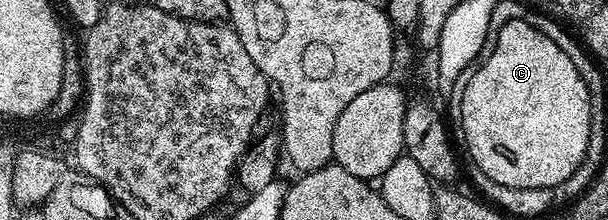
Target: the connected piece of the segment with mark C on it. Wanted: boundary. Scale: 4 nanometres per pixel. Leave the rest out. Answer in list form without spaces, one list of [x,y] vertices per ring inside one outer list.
[[[507,21],[503,29],[499,29],[499,37],[494,51],[492,51],[489,61],[484,62],[483,69],[480,69],[473,81],[467,85],[464,95],[463,107],[465,107],[465,147],[470,151],[472,162],[481,165],[487,177],[497,179],[499,185],[511,185],[512,187],[555,187],[560,188],[562,183],[579,169],[579,165],[585,156],[585,146],[589,140],[589,130],[591,129],[591,101],[587,98],[585,82],[583,77],[577,75],[574,63],[539,29],[529,27],[527,21]]]

